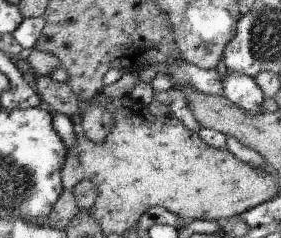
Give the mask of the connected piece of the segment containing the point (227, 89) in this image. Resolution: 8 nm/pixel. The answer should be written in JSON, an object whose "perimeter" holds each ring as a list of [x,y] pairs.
{"perimeter":[[[224,68],[220,74],[224,96],[238,105],[240,109],[244,109],[246,113],[252,113],[252,115],[264,113],[262,105],[265,96],[252,77],[246,77],[242,73],[234,73]]]}

